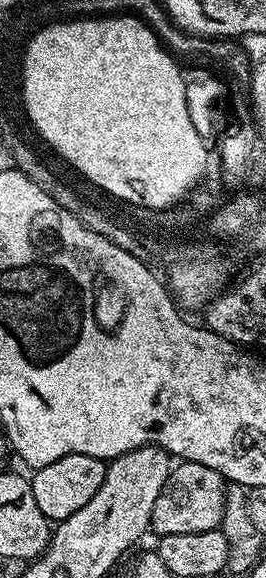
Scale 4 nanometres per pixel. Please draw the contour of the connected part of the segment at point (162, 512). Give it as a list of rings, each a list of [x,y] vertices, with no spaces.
[[[177,462],[166,477],[166,485],[162,485],[162,493],[158,493],[158,501],[154,501],[151,530],[157,536],[170,533],[206,533],[217,530],[224,512],[224,493],[226,480],[214,469],[197,463]]]

